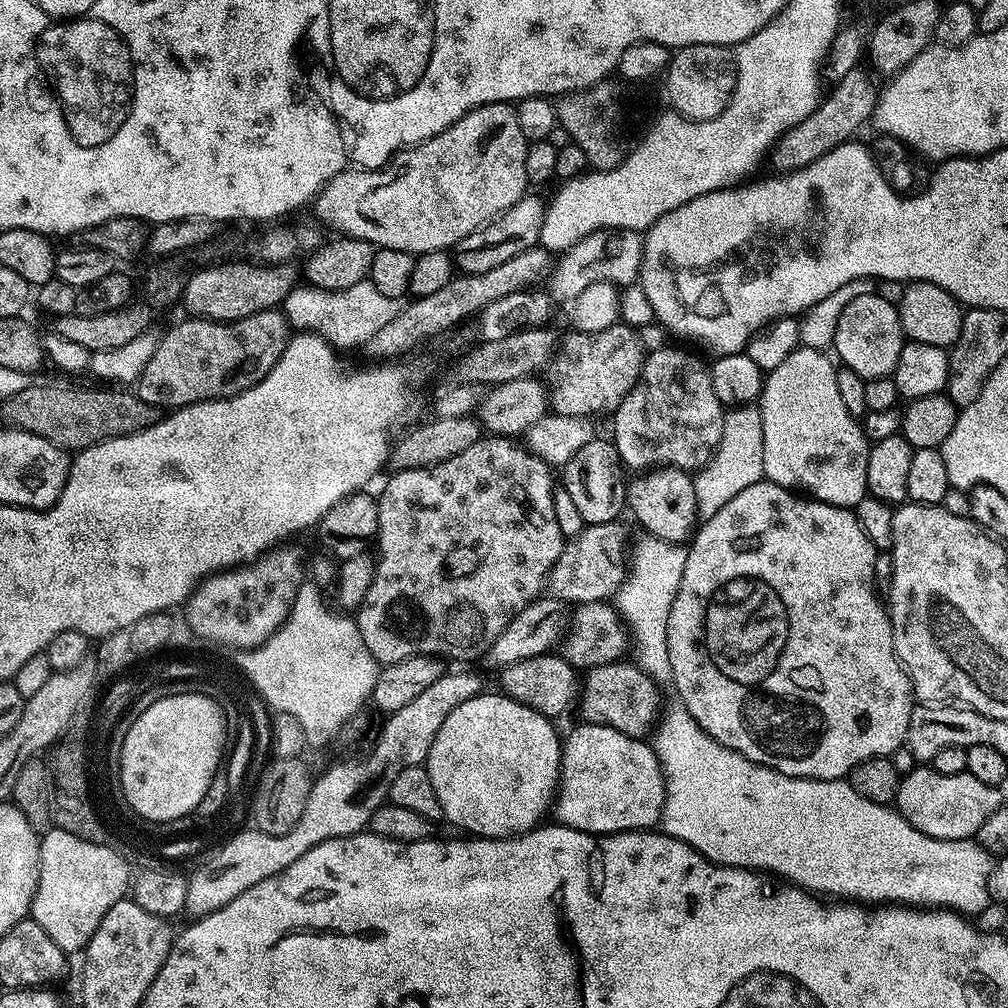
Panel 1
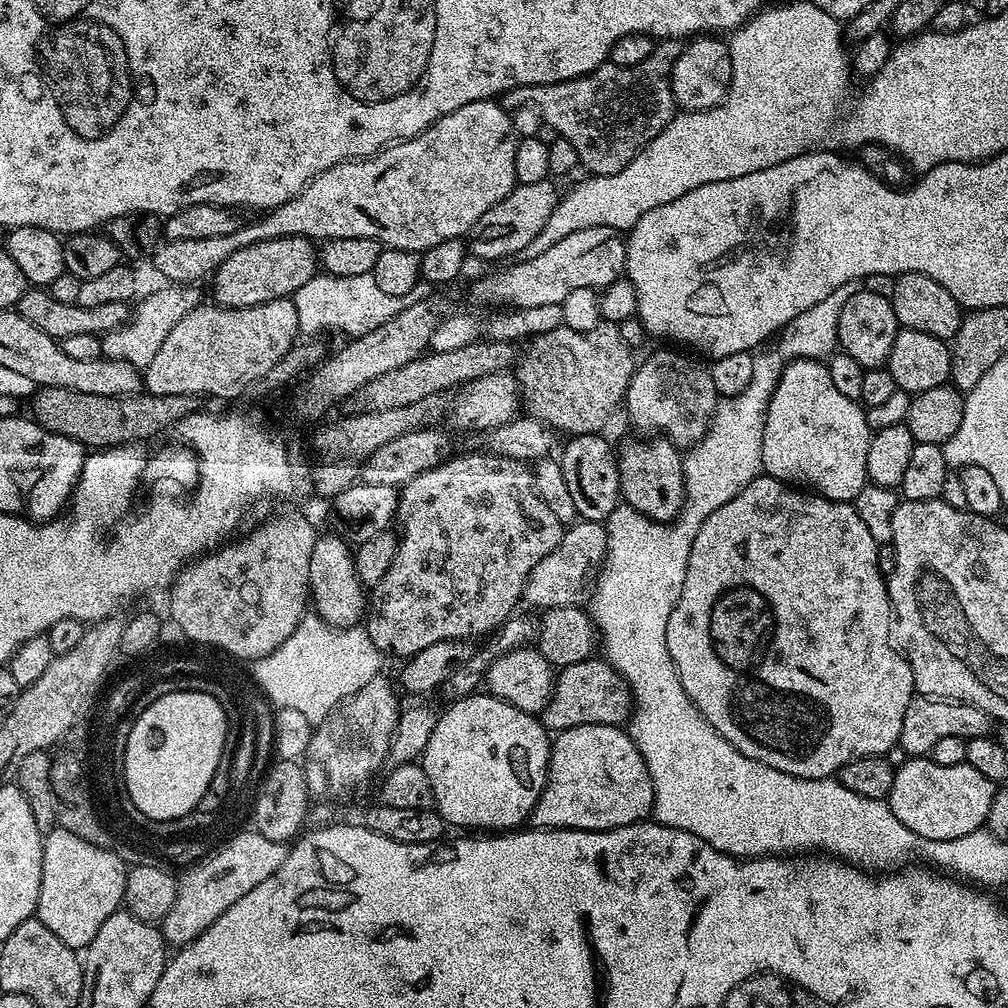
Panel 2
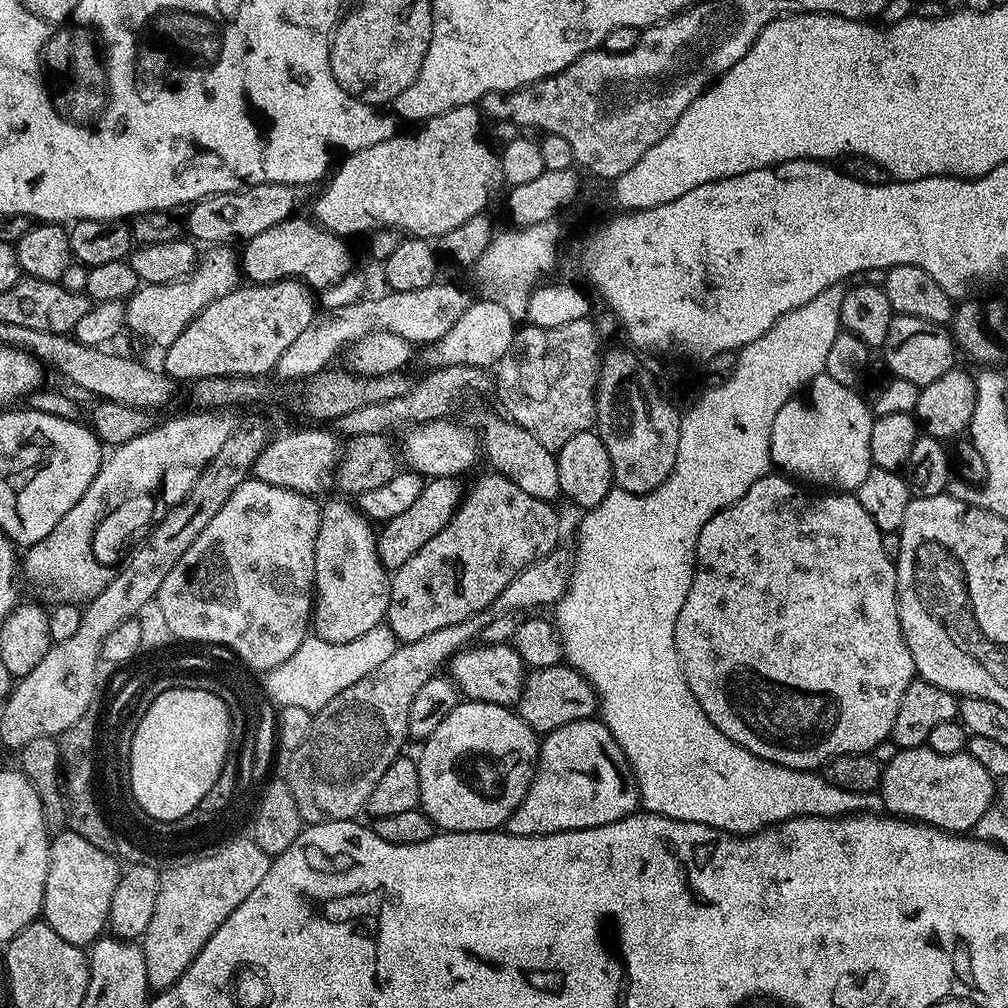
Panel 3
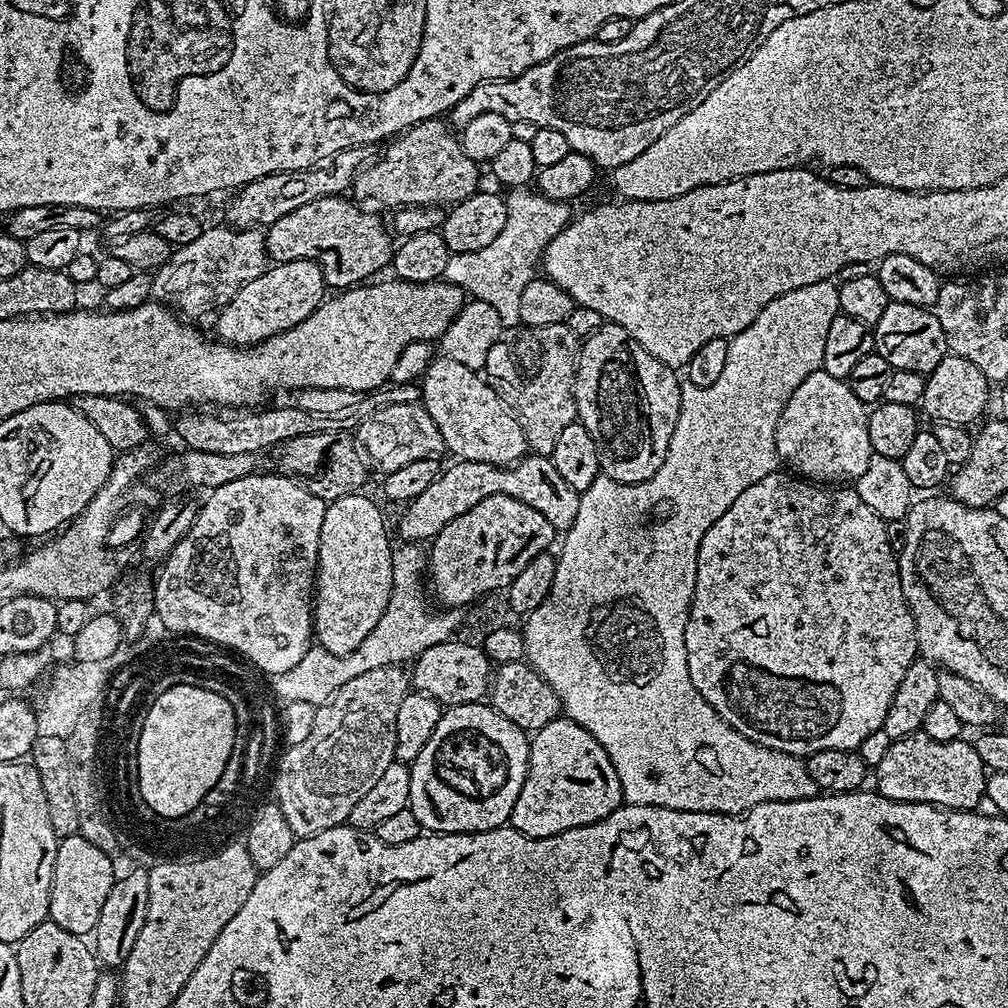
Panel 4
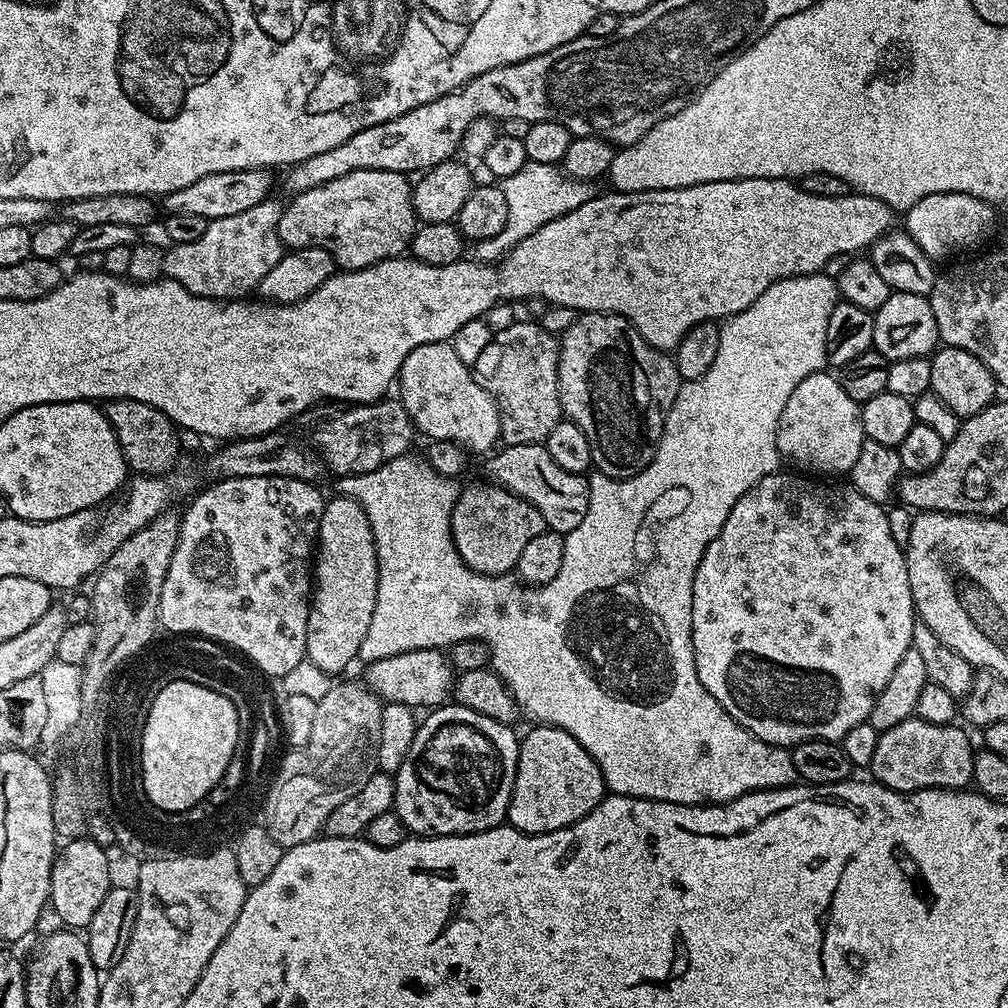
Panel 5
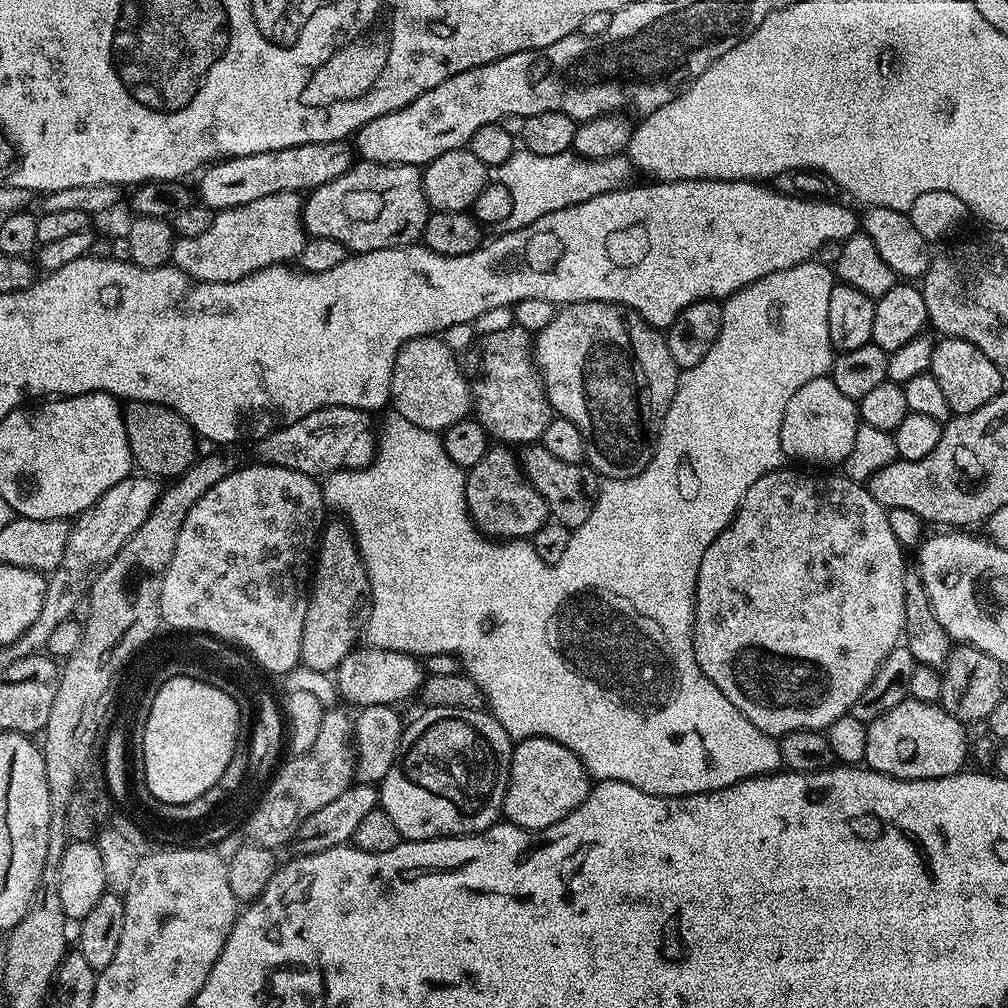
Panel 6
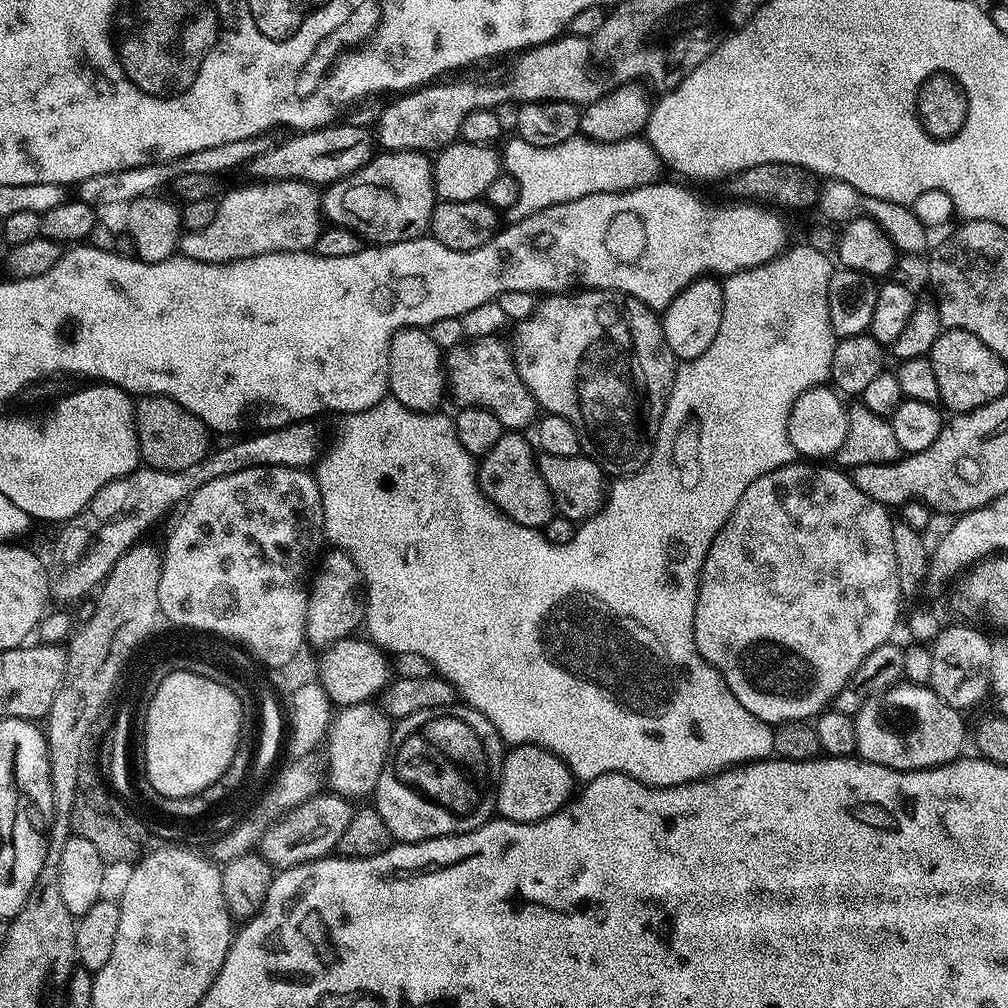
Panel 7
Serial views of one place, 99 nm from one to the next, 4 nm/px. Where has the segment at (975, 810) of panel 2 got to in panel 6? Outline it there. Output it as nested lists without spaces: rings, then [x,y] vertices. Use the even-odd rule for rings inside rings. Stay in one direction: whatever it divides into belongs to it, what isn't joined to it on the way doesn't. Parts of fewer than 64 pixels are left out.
[[[911,698],[898,702],[886,714],[867,721],[866,754],[864,764],[874,772],[881,772],[899,780],[937,780],[961,771],[970,760],[970,737],[965,721],[954,718],[939,703],[927,704]]]

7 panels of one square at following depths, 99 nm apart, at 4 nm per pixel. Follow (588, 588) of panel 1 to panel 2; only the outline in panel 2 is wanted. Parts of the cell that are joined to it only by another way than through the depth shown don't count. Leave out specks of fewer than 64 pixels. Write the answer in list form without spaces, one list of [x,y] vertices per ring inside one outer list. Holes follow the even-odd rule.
[[[575,521],[572,525],[569,525],[563,534],[563,538],[559,540],[558,546],[546,554],[545,558],[542,558],[541,562],[538,562],[537,566],[534,566],[534,570],[528,575],[527,582],[524,584],[523,601],[536,607],[539,610],[547,610],[556,607],[575,606],[581,603],[582,596],[587,593],[589,582],[595,575],[595,572],[601,567],[604,561],[604,556],[608,548],[608,533],[605,525],[599,521]]]

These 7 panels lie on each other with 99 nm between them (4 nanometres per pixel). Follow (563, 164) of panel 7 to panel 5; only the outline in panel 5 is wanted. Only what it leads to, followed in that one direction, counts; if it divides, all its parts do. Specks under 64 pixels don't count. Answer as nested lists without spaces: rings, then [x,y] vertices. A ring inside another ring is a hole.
[[[529,161],[524,164],[522,170],[512,174],[502,182],[506,194],[506,204],[509,213],[506,218],[506,226],[502,232],[494,238],[484,239],[475,243],[473,255],[480,262],[498,262],[517,245],[518,242],[534,234],[541,229],[546,222],[553,221],[570,210],[577,209],[586,201],[592,200],[596,195],[595,185],[589,181],[574,180],[567,177],[563,171],[553,164],[534,163]]]

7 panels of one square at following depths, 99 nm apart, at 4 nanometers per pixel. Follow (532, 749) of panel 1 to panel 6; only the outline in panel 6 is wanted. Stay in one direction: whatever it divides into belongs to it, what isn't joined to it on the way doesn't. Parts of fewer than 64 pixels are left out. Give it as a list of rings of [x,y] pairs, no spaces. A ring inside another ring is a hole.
[[[425,707],[424,713],[417,720],[407,721],[404,733],[400,736],[400,749],[396,755],[394,766],[378,784],[378,804],[386,814],[390,814],[390,822],[398,826],[401,837],[409,840],[439,840],[441,836],[472,836],[476,832],[484,832],[501,819],[504,810],[504,795],[510,774],[512,749],[514,741],[506,734],[506,730],[488,710],[466,710],[465,708],[430,708]]]

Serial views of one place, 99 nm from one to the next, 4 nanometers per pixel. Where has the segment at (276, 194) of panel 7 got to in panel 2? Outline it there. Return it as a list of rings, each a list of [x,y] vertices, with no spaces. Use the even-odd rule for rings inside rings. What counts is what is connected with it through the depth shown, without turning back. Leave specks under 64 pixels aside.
[[[164,287],[168,288],[160,288],[157,292],[150,293],[137,308],[134,308],[129,315],[127,324],[107,333],[101,339],[100,350],[107,359],[130,362],[138,370],[143,370],[152,361],[154,354],[158,354],[158,349],[162,346],[162,342],[166,342],[170,330],[174,330],[174,326],[178,326],[178,322],[182,322],[182,318],[186,318],[186,314],[190,314],[190,310],[194,310],[202,303],[199,287]]]

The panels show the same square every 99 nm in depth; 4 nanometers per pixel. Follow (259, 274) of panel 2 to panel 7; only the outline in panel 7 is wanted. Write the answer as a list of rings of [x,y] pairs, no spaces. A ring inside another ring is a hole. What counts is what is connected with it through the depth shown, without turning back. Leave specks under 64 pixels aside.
[[[384,150],[373,155],[372,161],[366,166],[362,166],[354,174],[350,174],[343,180],[336,181],[335,184],[327,185],[322,196],[323,215],[327,219],[329,216],[332,219],[329,221],[333,225],[347,226],[362,238],[368,239],[369,236],[372,239],[369,241],[376,246],[416,240],[429,231],[432,223],[432,212],[438,203],[433,176],[433,161],[431,159],[427,160],[428,158],[425,153],[415,150],[410,152]]]

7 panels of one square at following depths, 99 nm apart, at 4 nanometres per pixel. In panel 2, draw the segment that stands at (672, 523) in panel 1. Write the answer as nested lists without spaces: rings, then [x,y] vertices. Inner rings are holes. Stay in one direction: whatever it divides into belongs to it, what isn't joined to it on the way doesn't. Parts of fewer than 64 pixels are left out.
[[[659,434],[636,439],[640,440],[632,440],[618,448],[623,503],[646,514],[646,518],[651,520],[675,520],[684,504],[684,461],[681,449]]]

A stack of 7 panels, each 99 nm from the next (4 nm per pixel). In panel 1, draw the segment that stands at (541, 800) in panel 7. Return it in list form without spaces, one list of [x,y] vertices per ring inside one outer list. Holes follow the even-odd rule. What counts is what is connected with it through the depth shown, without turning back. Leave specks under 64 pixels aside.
[[[580,722],[580,725],[573,730],[569,736],[565,735],[562,740],[562,751],[560,754],[560,782],[558,785],[558,797],[554,802],[554,816],[559,823],[565,824],[567,828],[573,828],[579,832],[591,832],[593,834],[607,834],[610,832],[643,832],[652,830],[659,825],[660,815],[664,809],[664,799],[666,790],[664,789],[664,771],[660,769],[660,763],[656,757],[655,749],[651,743],[643,739],[627,737],[626,734],[620,733],[604,724],[591,724]]]

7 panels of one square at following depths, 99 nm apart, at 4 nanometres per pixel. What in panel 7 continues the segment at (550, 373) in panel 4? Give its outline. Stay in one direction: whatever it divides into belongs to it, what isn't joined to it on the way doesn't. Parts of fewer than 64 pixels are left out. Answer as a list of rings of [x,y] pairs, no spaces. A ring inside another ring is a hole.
[[[495,335],[473,339],[471,342],[461,342],[453,347],[446,356],[446,376],[450,381],[450,396],[452,392],[453,398],[458,402],[457,405],[490,410],[490,414],[494,414],[494,418],[498,418],[498,422],[502,422],[505,429],[524,430],[527,429],[528,423],[529,427],[537,419],[537,402],[518,374],[509,345],[505,341],[503,344]]]

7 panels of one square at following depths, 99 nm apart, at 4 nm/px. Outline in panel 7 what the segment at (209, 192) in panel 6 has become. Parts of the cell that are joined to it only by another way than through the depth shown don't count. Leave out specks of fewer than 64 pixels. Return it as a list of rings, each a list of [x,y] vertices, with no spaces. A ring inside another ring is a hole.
[[[338,124],[304,130],[299,134],[289,135],[292,137],[282,141],[277,148],[276,145],[270,146],[250,163],[250,170],[256,175],[253,177],[260,182],[307,180],[313,186],[327,186],[354,174],[372,161],[374,136],[356,124]]]

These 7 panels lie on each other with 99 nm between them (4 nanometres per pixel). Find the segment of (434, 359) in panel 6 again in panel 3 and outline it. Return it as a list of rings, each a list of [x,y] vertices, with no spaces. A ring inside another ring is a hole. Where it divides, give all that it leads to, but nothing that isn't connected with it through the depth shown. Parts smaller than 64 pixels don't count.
[[[488,416],[478,427],[478,436],[482,441],[482,452],[488,455],[499,475],[510,478],[520,490],[530,494],[531,497],[553,503],[561,495],[558,482],[558,468],[555,453],[546,450],[542,442],[524,427],[513,424],[511,420],[500,416]]]

